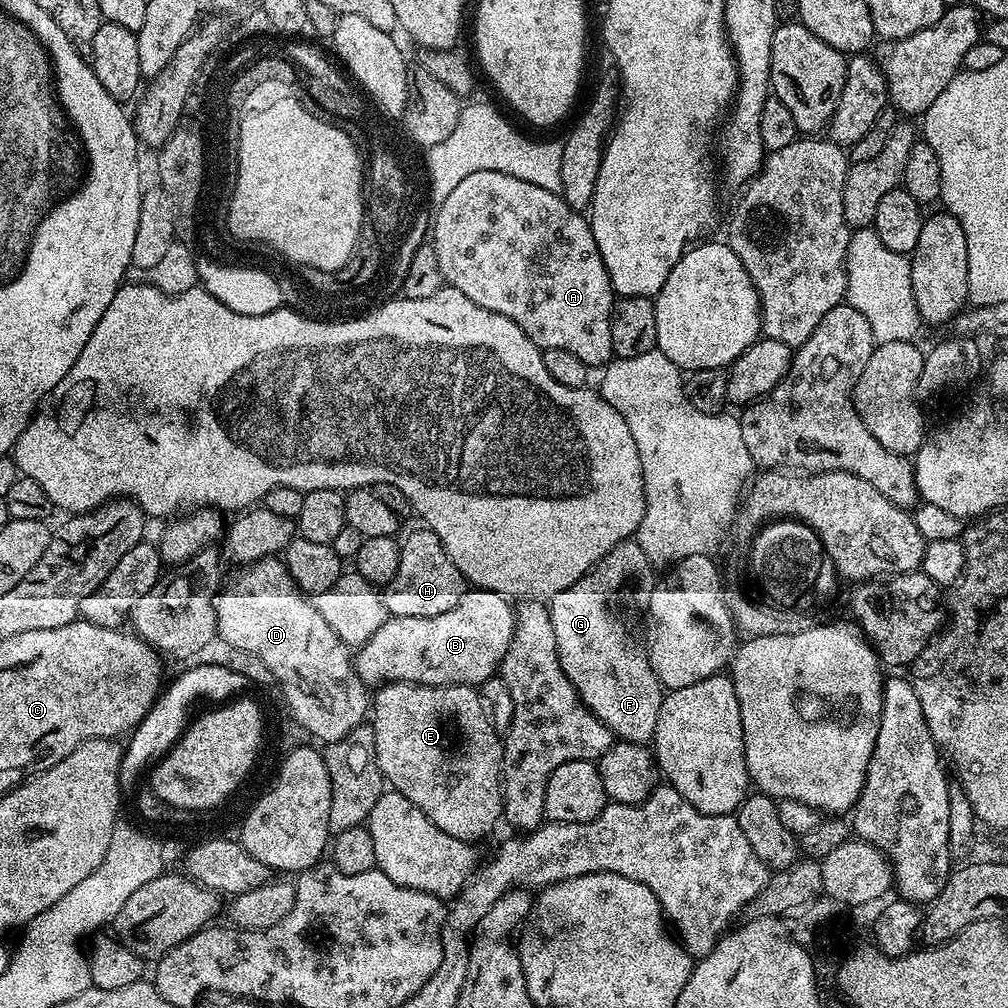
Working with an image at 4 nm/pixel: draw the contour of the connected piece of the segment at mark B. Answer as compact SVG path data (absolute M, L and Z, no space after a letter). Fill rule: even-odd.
M473 587L465 591L458 606L454 606L454 610L446 610L446 614L391 617L365 644L359 645L354 656L356 672L369 686L389 682L479 686L482 681L497 675L502 658L512 641L515 625L516 614L513 605L505 597L499 592L487 592L485 588Z

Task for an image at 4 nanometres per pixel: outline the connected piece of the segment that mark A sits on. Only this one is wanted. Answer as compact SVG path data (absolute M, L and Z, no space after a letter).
M494 170L479 173L479 180L480 204L441 203L440 209L435 209L434 219L430 224L430 242L438 254L438 266L442 266L445 285L466 294L466 298L470 298L470 302L474 302L494 314L502 314L506 318L510 318L510 322L518 325L542 350L545 348L570 350L570 354L578 354L578 358L582 358L582 362L586 362L589 366L607 364L609 360L613 359L610 322L612 321L614 293L608 271L602 262L602 254L598 254L598 246L594 242L591 223L579 211L572 209L560 194L542 190L542 186L534 186L534 182L522 182L522 178L514 178L510 174L502 174Z

